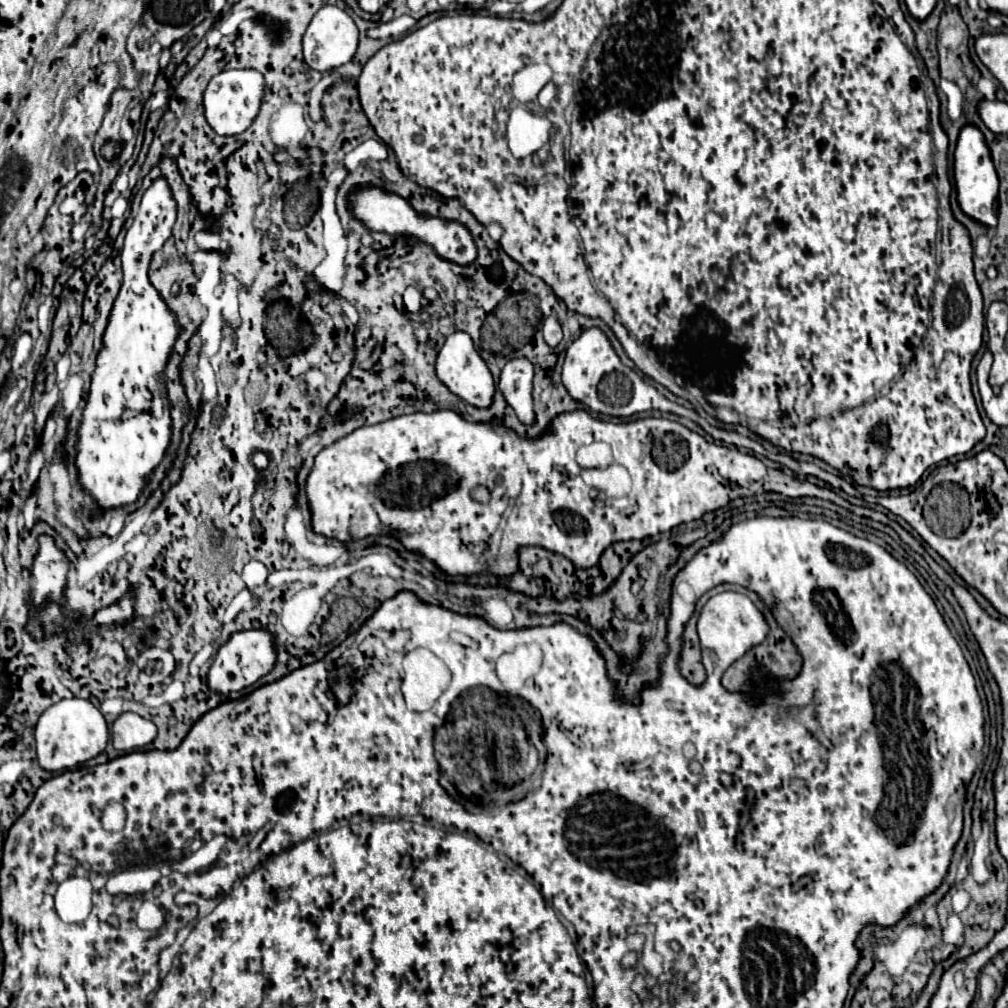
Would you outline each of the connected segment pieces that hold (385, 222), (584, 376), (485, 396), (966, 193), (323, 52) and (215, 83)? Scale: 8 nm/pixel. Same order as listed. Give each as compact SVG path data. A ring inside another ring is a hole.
M363 187L357 189L353 195L349 195L349 203L351 203L351 211L355 215L355 219L361 219L371 231L385 231L392 235L402 235L416 238L425 243L429 243L443 259L449 259L457 265L469 265L475 261L477 249L473 243L471 233L455 223L455 221L443 221L437 217L430 217L416 212L405 199L381 191L377 187Z
M591 327L587 331L581 333L581 337L577 337L571 347L567 349L567 357L565 357L565 363L563 363L563 385L565 389L569 391L569 395L587 405L591 411L595 413L603 413L603 415L611 415L611 417L629 417L633 413L639 413L639 411L651 411L651 409L657 409L657 411L667 411L667 413L675 413L675 415L681 415L681 417L687 417L691 421L695 421L699 427L703 427L709 435L713 435L713 439L717 441L723 441L723 443L731 443L731 445L737 445L737 447L745 447L745 449L753 449L757 455L765 455L767 459L771 461L777 461L785 467L789 467L793 473L797 475L815 475L827 483L833 489L841 489L846 494L853 497L861 497L854 484L846 481L843 477L833 475L830 472L819 469L817 465L813 463L801 463L801 461L795 461L791 455L786 452L770 452L758 441L751 441L749 437L743 437L735 431L725 431L725 429L719 429L719 427L713 427L709 425L705 419L701 419L693 409L685 409L677 403L671 403L669 399L665 399L653 385L645 383L631 367L623 365L621 359L617 357L617 353L613 351L611 343L607 341L607 337L603 335L601 329L597 327Z
M457 331L457 333L451 333L445 341L445 345L441 347L439 355L437 355L437 363L435 363L435 373L437 373L437 379L451 391L455 393L457 397L461 397L463 401L475 405L475 407L489 407L491 405L491 399L493 399L493 391L495 391L495 385L493 385L493 377L489 373L489 367L487 363L481 359L481 355L477 353L475 345L473 345L473 339L469 337L469 333L465 331Z
M965 125L961 129L961 135L957 139L957 149L955 149L953 175L955 175L955 187L957 187L957 201L959 201L959 207L963 209L963 213L987 229L997 227L999 179L997 179L997 173L995 173L995 167L991 161L991 153L985 145L985 137L973 125Z
M325 5L313 15L313 19L305 31L305 37L303 37L305 63L317 71L333 71L353 59L353 55L357 51L357 43L359 43L359 31L357 31L357 25L353 23L353 19L343 9Z
M229 69L215 75L203 93L205 119L219 136L239 135L255 121L265 95L265 77L257 69Z

